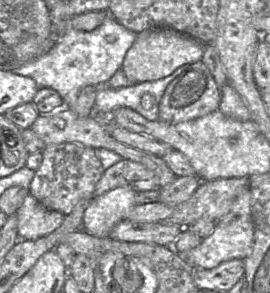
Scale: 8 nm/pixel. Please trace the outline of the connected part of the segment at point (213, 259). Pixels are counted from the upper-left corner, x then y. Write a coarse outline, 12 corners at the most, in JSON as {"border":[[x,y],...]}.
{"border":[[251,191],[197,247],[178,255],[195,269],[244,260],[253,240]]}

